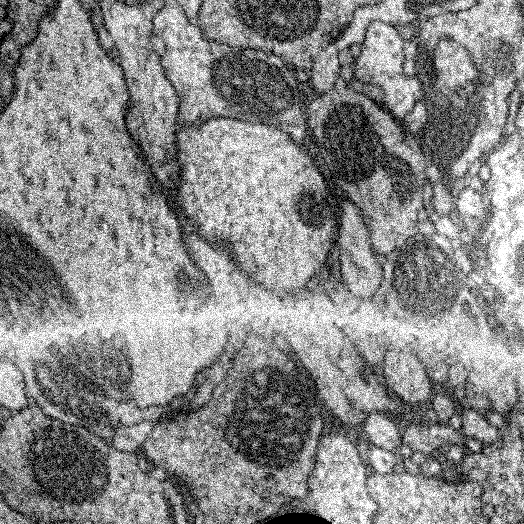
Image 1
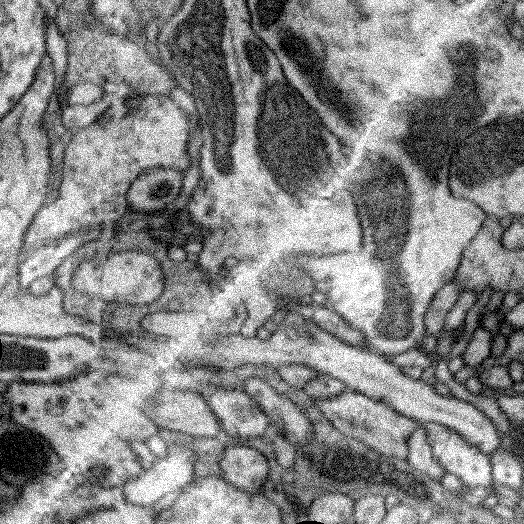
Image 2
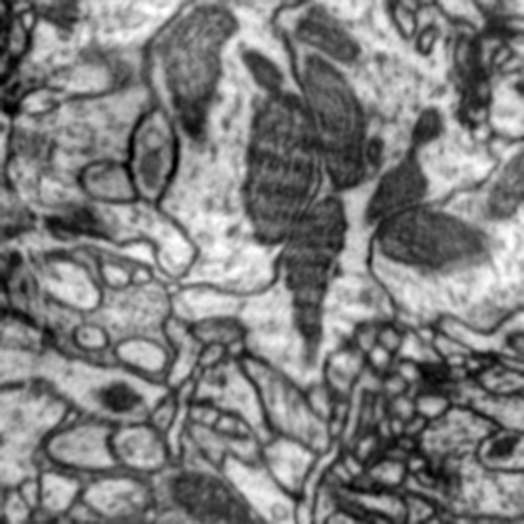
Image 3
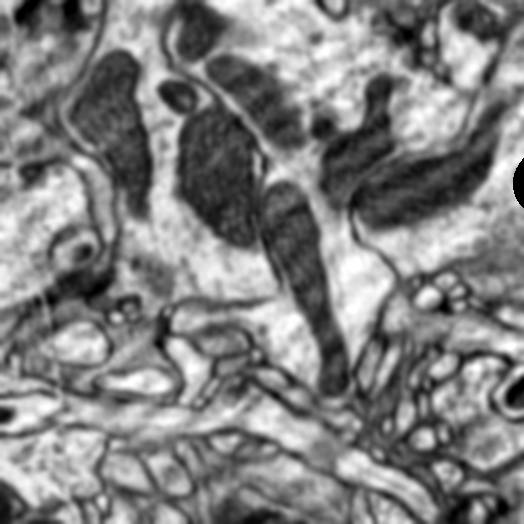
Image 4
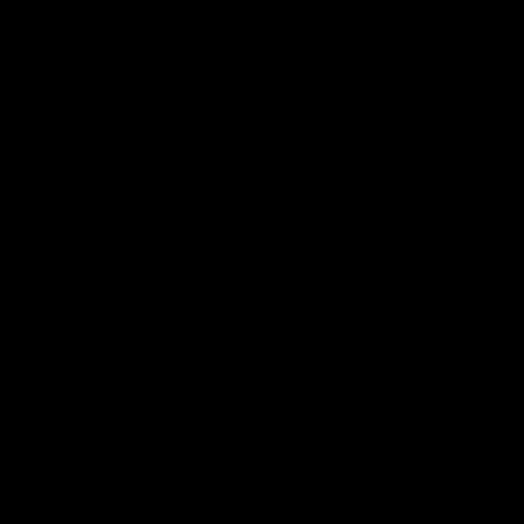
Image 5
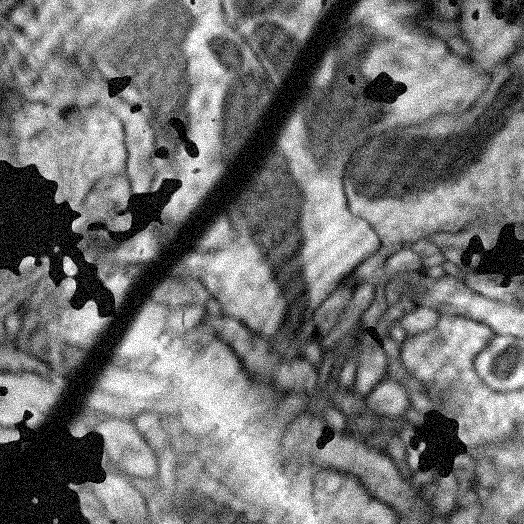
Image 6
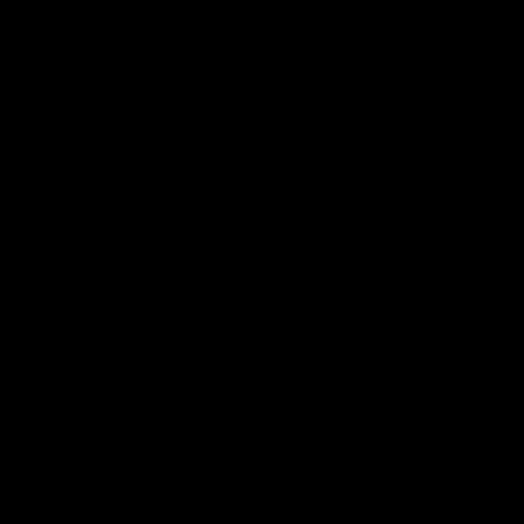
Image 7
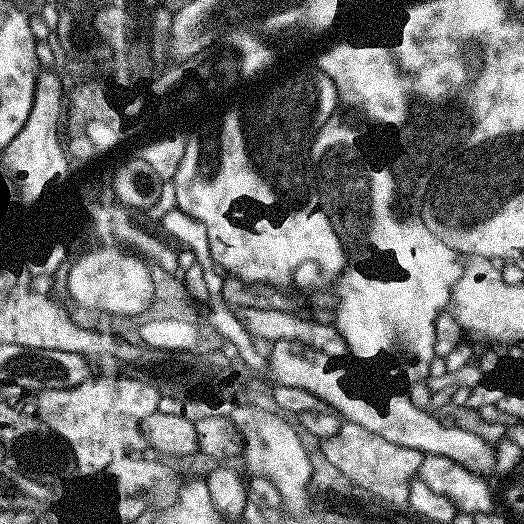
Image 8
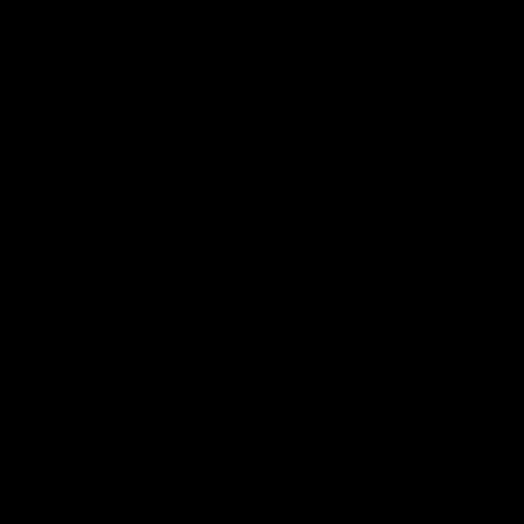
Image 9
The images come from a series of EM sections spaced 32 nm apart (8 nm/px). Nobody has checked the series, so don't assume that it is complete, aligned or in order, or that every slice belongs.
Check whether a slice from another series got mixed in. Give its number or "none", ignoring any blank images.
1

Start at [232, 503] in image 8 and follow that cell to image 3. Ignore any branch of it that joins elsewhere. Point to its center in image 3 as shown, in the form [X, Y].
[119, 497]

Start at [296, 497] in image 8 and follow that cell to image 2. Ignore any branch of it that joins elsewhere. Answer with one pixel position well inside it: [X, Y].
[282, 411]

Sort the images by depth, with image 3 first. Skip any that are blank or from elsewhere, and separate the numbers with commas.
3, 6, 4, 2, 8

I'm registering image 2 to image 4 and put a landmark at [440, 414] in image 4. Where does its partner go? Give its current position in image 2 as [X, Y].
[516, 356]

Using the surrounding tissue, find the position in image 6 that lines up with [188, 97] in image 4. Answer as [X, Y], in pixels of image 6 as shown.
[235, 57]

